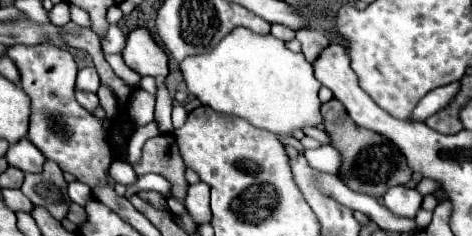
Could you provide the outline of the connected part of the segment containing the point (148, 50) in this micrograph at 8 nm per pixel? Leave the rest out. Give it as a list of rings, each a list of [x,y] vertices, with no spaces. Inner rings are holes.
[[[137,28],[129,32],[127,46],[123,50],[123,60],[141,76],[165,78],[169,74],[169,56],[155,42],[149,28]]]

